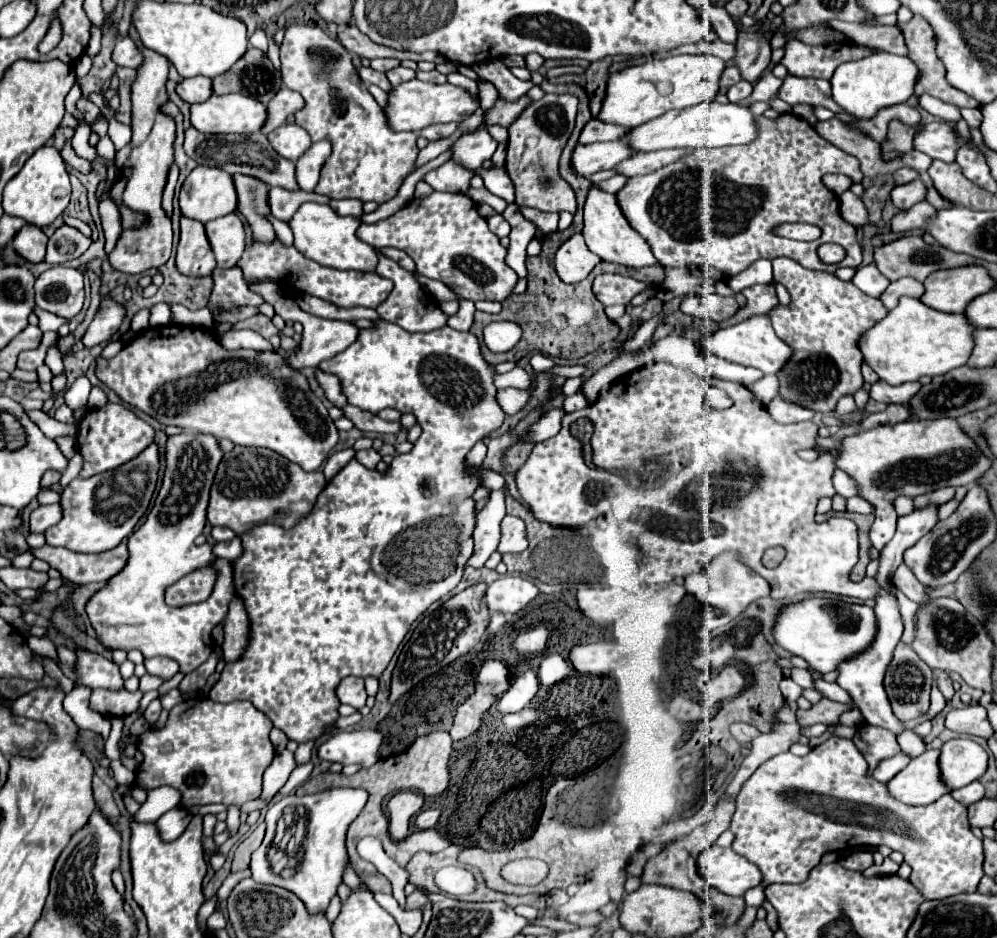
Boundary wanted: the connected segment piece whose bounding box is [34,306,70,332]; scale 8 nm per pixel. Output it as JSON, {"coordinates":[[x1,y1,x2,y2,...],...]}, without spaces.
{"coordinates":[[38,306,34,307,34,314,38,316,38,327,42,332,46,332,46,330,54,330,56,332,62,324,68,324,70,322,70,320,60,318,60,316,52,316,52,312,40,310]]}

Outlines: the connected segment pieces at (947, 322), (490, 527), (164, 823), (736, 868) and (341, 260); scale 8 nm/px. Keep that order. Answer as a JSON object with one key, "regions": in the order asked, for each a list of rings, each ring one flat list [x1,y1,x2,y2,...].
{"regions":[[[900,298,898,306,886,318,876,322,858,340,864,362,880,376,880,380,898,386,918,380,920,376,940,376,964,366,972,352,972,326,964,314,946,314,924,306,916,298]],[[496,490,490,494,490,502,486,504,486,508,476,516,476,528,472,534,474,554,468,558,468,566,482,568,490,554,496,552,496,546,500,542,500,522,504,514,504,490]],[[184,808,180,810,170,810,166,812,158,822,156,826,160,828,160,836,164,840,174,840,174,836,180,836,184,832,184,828,188,826,188,822,192,820,190,812,186,812]],[[712,844,698,856,698,868,710,886,730,896,742,896,762,880,758,866,732,848,720,848,718,844]],[[304,202,288,224,294,232,294,246,302,256,306,256,322,266,330,266,330,268,338,268,338,270,376,272,376,264,378,264,376,248,372,248,370,244,364,244,354,234,360,224,358,218,338,216,328,204]]]}

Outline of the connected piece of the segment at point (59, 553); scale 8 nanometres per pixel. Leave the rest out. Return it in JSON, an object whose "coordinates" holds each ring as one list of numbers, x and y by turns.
{"coordinates":[[126,542,100,554,76,554,72,550,56,548,48,544,44,544,42,548,32,548,30,552,34,554,34,558,48,562,50,568,58,570,62,578,74,584,104,582,114,574,118,574,128,560]]}

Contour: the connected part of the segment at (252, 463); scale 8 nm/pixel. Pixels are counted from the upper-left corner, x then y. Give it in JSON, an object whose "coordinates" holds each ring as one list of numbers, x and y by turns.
{"coordinates":[[234,446,234,450,224,454,218,464,210,490,207,521,212,526,228,526,236,534,264,522,290,530,314,510,316,498,324,486,326,478,322,472,304,472,298,464,292,464,268,448]]}

